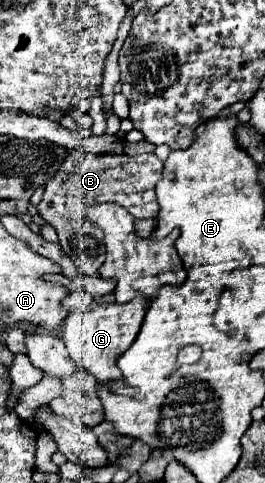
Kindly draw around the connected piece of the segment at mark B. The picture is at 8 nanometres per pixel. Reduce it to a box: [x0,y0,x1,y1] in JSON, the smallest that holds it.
[38,150,164,276]

